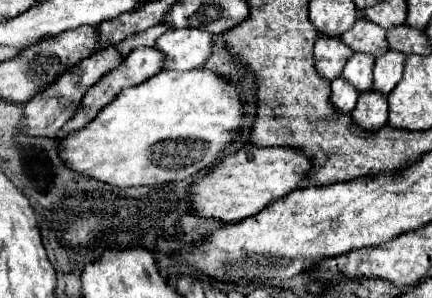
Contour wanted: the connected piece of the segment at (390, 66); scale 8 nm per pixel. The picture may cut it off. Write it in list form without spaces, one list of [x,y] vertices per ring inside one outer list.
[[[387,50],[381,58],[375,60],[373,90],[389,94],[395,88],[395,84],[401,80],[403,66],[405,66],[405,54],[401,54],[399,50]]]

